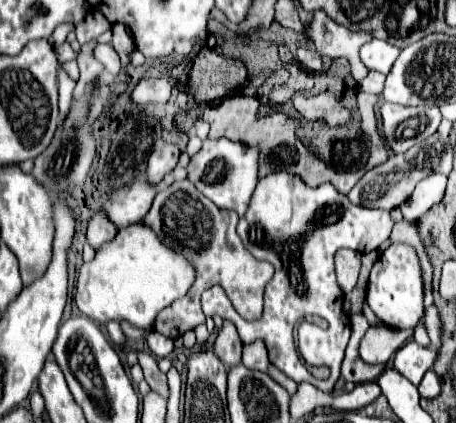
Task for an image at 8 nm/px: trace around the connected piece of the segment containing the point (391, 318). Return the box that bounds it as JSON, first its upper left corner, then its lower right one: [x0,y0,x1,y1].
[367,243,423,329]

